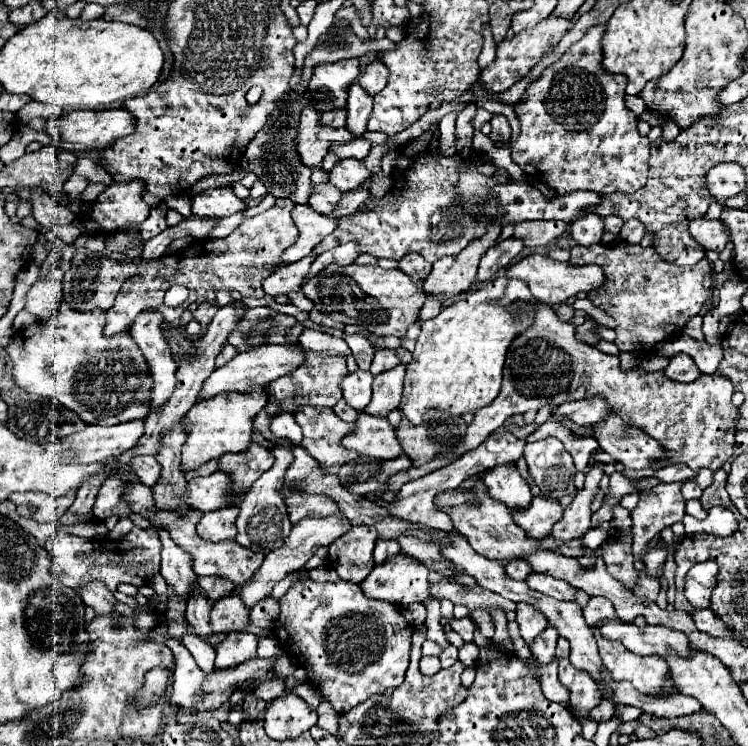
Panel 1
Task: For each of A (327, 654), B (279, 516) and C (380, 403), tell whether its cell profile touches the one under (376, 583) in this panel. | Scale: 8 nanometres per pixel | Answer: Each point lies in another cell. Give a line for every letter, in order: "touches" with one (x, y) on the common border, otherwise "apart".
A: touches (375, 598)
B: apart
C: apart

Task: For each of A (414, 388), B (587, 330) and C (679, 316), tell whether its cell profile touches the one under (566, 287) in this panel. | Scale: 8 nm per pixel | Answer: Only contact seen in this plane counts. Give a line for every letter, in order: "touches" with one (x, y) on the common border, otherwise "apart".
A: touches (527, 286)
B: apart
C: touches (595, 264)

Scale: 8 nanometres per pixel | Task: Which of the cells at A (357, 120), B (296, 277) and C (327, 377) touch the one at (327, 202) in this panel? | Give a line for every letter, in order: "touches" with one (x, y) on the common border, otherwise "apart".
A: apart
B: apart
C: apart

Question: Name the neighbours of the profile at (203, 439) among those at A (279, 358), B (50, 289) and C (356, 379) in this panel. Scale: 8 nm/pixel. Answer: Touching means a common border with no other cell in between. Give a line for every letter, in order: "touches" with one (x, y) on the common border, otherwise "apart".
A: touches (233, 391)
B: apart
C: apart

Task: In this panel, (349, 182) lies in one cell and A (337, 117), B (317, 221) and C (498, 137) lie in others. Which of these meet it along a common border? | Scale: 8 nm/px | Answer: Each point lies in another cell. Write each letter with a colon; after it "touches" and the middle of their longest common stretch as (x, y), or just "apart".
A: apart
B: apart
C: apart

